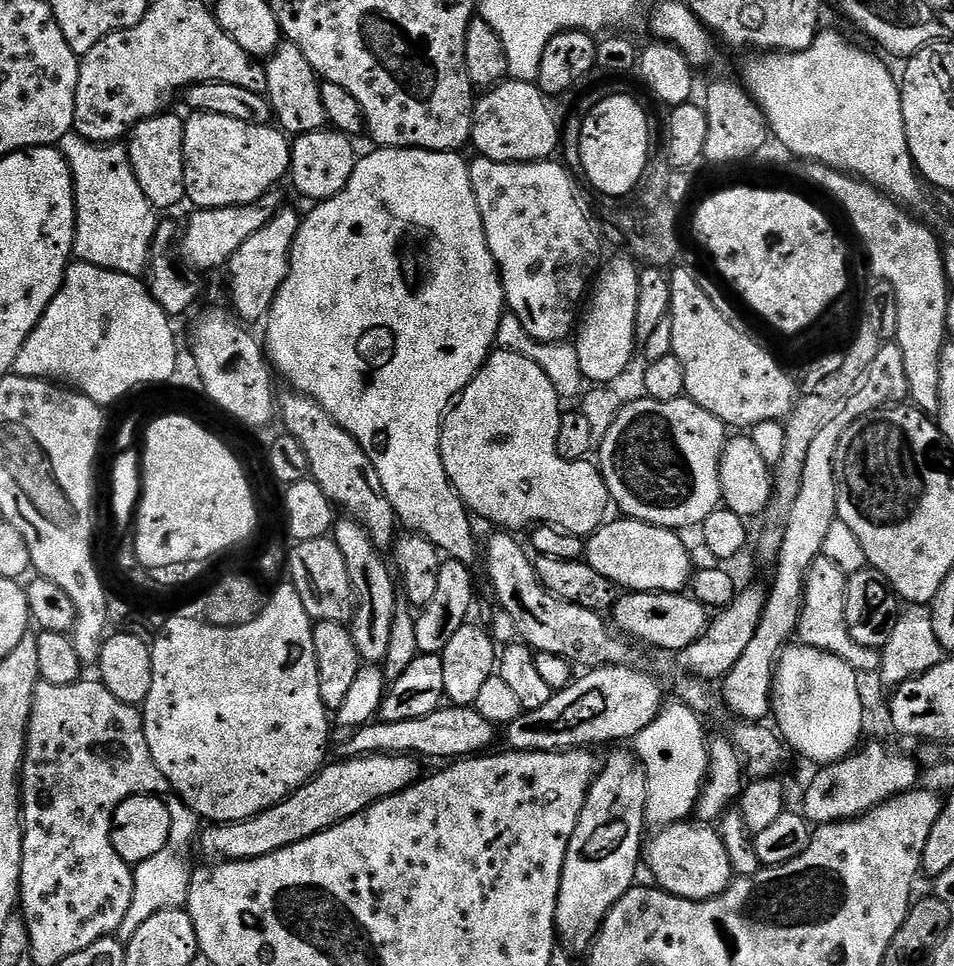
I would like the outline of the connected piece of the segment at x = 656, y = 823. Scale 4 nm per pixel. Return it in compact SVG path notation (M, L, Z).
M679 702L665 707L646 730L637 734L634 751L644 766L646 782L645 821L653 829L687 821L695 813L700 791L708 776L709 737L704 737L701 717Z

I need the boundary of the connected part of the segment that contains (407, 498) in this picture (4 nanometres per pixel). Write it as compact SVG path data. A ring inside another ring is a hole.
M382 147L372 151L376 152L357 159L354 174L350 174L350 182L346 182L346 190L342 190L342 194L319 201L313 207L316 209L301 219L300 229L292 243L292 254L288 258L288 271L284 273L282 286L266 317L268 329L262 340L273 369L284 375L287 387L318 402L318 406L322 406L326 414L330 414L330 418L342 426L342 430L356 439L366 458L374 462L374 470L378 470L378 479L386 490L386 498L390 498L390 506L394 506L397 521L403 527L405 524L409 533L425 536L445 557L472 566L478 560L478 544L476 548L476 536L468 521L470 513L444 469L440 453L440 425L444 423L450 405L463 393L494 351L498 322L506 311L504 287L496 259L490 254L490 246L486 242L482 214L478 210L468 173L469 161L463 160L459 151L431 152L425 148Z

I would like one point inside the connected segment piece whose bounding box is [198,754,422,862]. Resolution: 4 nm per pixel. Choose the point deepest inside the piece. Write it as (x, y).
(338, 791)

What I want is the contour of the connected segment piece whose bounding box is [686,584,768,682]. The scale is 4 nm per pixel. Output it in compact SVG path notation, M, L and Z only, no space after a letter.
M748 584L745 588L741 587L731 604L727 604L722 610L717 611L709 619L704 633L686 649L687 675L713 682L723 681L724 677L734 670L734 662L738 662L738 658L742 658L746 646L754 639L754 630L758 630L758 622L762 618L762 610L767 601L768 588L765 585Z

